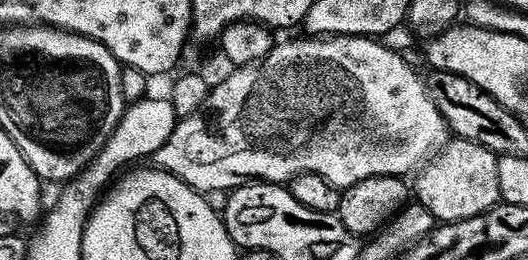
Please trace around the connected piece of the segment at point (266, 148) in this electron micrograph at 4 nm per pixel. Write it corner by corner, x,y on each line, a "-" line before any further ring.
353,34
301,37
294,38
291,42
279,41
262,61
231,69
229,71
231,74
223,82
217,83
215,81
210,87
210,98
214,100
218,98
218,134
206,130
206,126
201,122
201,117
198,114
179,118
175,124
175,130
168,140
165,140
164,146
154,153
153,165
157,169
166,170
168,173
176,175
180,180
188,183
193,190
199,192
222,189
225,191
235,180
261,180
275,184
286,184
298,174
324,176
324,180
328,180
333,186
345,188
360,180
367,180
368,177
384,176
385,174
406,176
409,170
415,169
414,171
417,171
427,159
437,155
446,145
448,129
445,118
437,110
436,104
433,103
427,83
422,78
418,79
417,72
396,51
389,50
382,43
385,41
374,36
355,36

